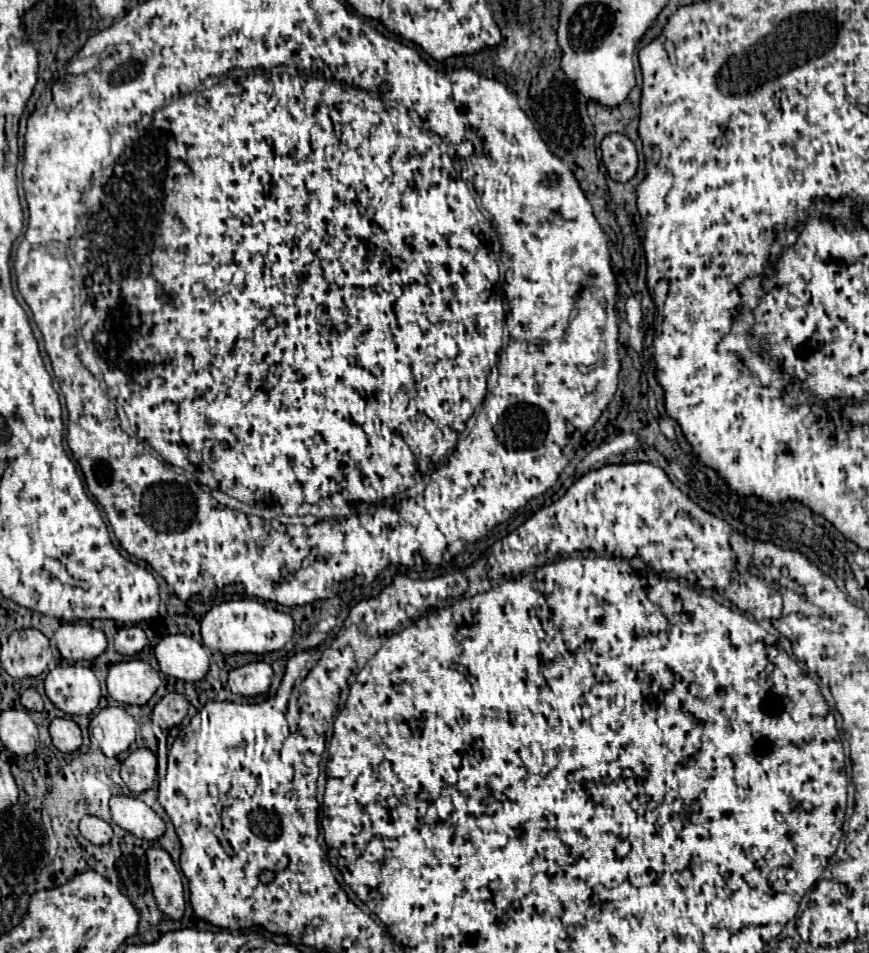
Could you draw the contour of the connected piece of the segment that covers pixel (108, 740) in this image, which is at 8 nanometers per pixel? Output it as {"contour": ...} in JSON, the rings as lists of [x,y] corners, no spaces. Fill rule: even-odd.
{"contour":[[[107,706],[99,710],[89,724],[91,742],[97,744],[105,756],[117,756],[125,752],[133,744],[135,734],[137,722],[123,706]]]}

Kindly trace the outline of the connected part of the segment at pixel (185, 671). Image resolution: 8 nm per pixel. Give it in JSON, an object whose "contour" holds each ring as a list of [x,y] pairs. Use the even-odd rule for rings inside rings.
{"contour":[[[185,634],[161,638],[155,646],[155,658],[165,676],[173,676],[185,682],[201,680],[210,667],[203,644]]]}

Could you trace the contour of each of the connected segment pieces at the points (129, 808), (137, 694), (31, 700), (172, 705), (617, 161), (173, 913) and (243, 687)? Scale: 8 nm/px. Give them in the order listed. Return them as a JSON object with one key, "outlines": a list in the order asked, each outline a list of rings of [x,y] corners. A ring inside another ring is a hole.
{"outlines":[[[[113,796],[111,818],[123,830],[143,840],[155,840],[165,832],[163,820],[137,796]]],[[[143,660],[117,662],[107,674],[109,696],[121,704],[147,704],[159,684],[159,674]]],[[[27,688],[27,690],[21,694],[21,704],[23,704],[27,710],[43,710],[43,700],[41,700],[41,696],[39,696],[33,688]]],[[[169,692],[155,704],[151,720],[161,728],[173,728],[183,722],[183,718],[187,716],[187,708],[189,702],[185,700],[183,694]]],[[[607,134],[603,138],[603,164],[615,182],[629,182],[639,166],[635,144],[625,134]]],[[[151,846],[147,850],[147,870],[159,910],[169,918],[181,918],[185,910],[183,884],[169,852],[161,846]]],[[[251,662],[229,672],[229,688],[239,696],[265,694],[271,686],[273,670],[265,662]]]]}

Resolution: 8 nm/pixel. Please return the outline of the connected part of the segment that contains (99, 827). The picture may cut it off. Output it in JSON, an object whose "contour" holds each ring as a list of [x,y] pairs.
{"contour":[[[85,816],[79,822],[79,832],[91,842],[91,844],[107,844],[113,836],[113,830],[109,822],[105,822],[99,816]]]}

